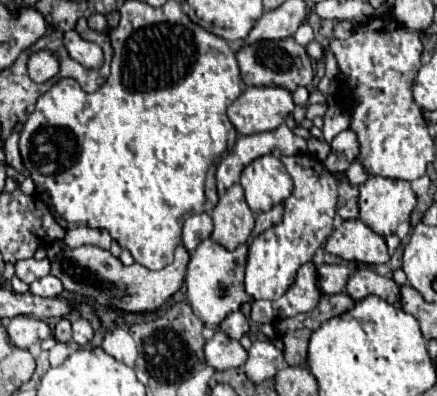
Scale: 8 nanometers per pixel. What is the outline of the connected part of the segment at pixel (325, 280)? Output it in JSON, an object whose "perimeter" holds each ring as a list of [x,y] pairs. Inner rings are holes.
{"perimeter":[[[323,264],[317,268],[317,274],[319,286],[325,294],[339,294],[345,290],[345,284],[353,272],[341,264]]]}

